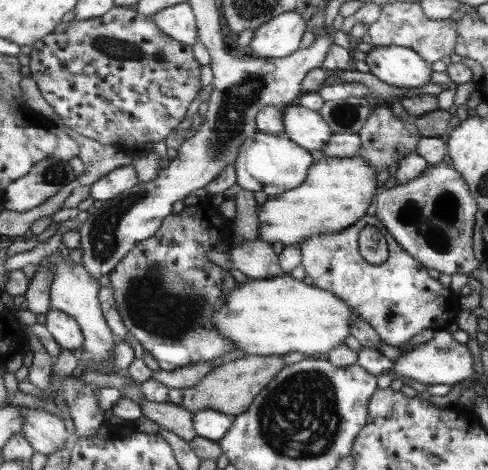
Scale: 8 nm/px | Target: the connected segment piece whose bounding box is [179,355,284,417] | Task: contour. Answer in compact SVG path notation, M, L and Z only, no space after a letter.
M244 355L241 358L213 367L203 378L200 378L191 388L183 389L183 400L179 404L189 412L199 409L213 409L220 413L235 416L244 413L252 405L253 398L260 390L284 368L280 356Z

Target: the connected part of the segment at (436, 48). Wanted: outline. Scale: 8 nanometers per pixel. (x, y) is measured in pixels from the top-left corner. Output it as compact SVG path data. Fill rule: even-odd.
M390 2L380 5L377 18L368 24L370 44L374 46L402 46L416 51L425 62L437 62L452 52L456 44L456 21L450 18L433 20L425 18L419 2Z

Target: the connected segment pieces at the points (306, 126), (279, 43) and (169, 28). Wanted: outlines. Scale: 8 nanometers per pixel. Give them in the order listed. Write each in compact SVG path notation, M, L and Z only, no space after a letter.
M299 104L286 105L281 107L281 111L284 137L291 139L308 153L322 151L328 145L332 132L317 111Z
M298 12L281 13L255 29L246 53L261 58L288 57L299 49L305 26L305 18Z
M187 1L156 10L151 19L161 31L177 42L192 46L197 39L194 14Z

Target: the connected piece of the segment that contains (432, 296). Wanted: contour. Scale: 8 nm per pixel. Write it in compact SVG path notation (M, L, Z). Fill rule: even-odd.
M365 215L347 229L331 234L312 234L300 242L300 265L311 278L314 287L329 291L341 299L357 317L363 319L383 344L403 346L423 329L439 331L445 328L453 315L460 311L458 294L427 276L427 270L405 252L374 216ZM364 226L374 226L386 240L388 258L380 266L372 266L361 259L357 237Z

